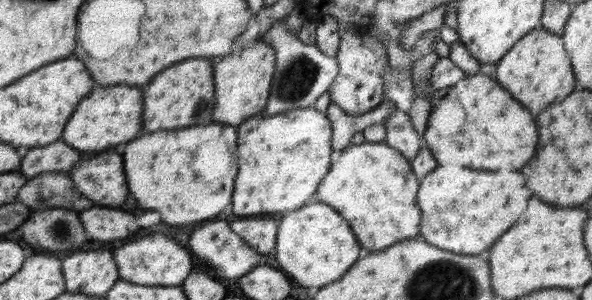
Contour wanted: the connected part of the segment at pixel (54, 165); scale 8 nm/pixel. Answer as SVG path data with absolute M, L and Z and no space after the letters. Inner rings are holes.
M56 141L48 147L35 147L29 149L22 158L20 173L27 179L32 179L44 172L58 172L70 174L72 168L82 162L82 155L66 145L64 141Z

